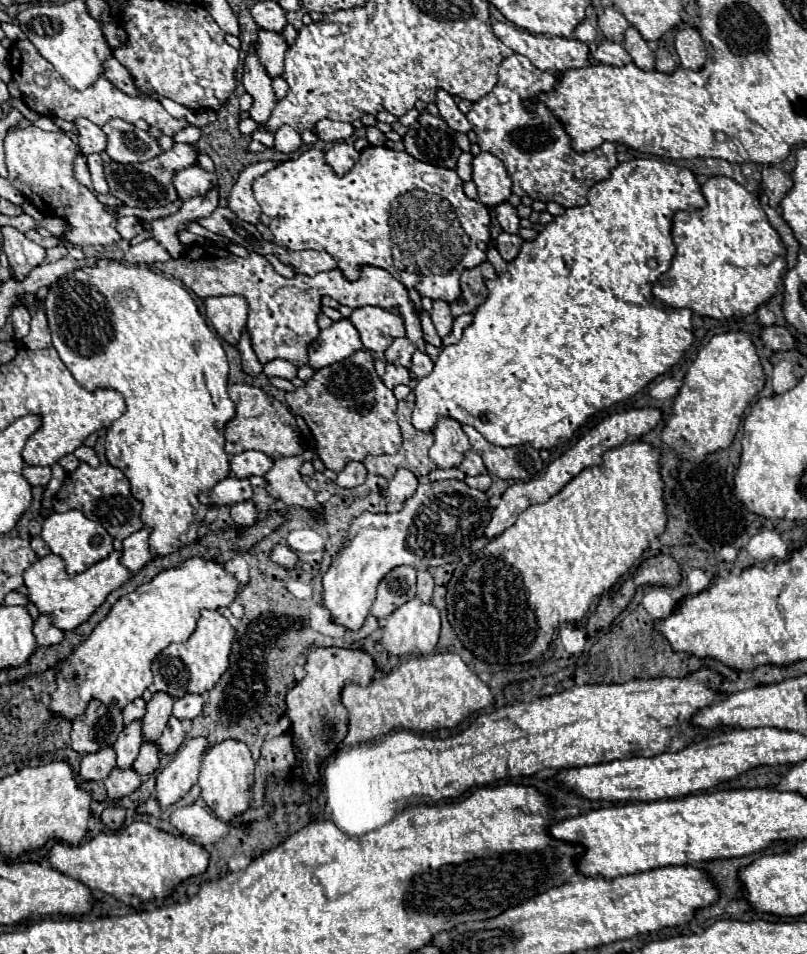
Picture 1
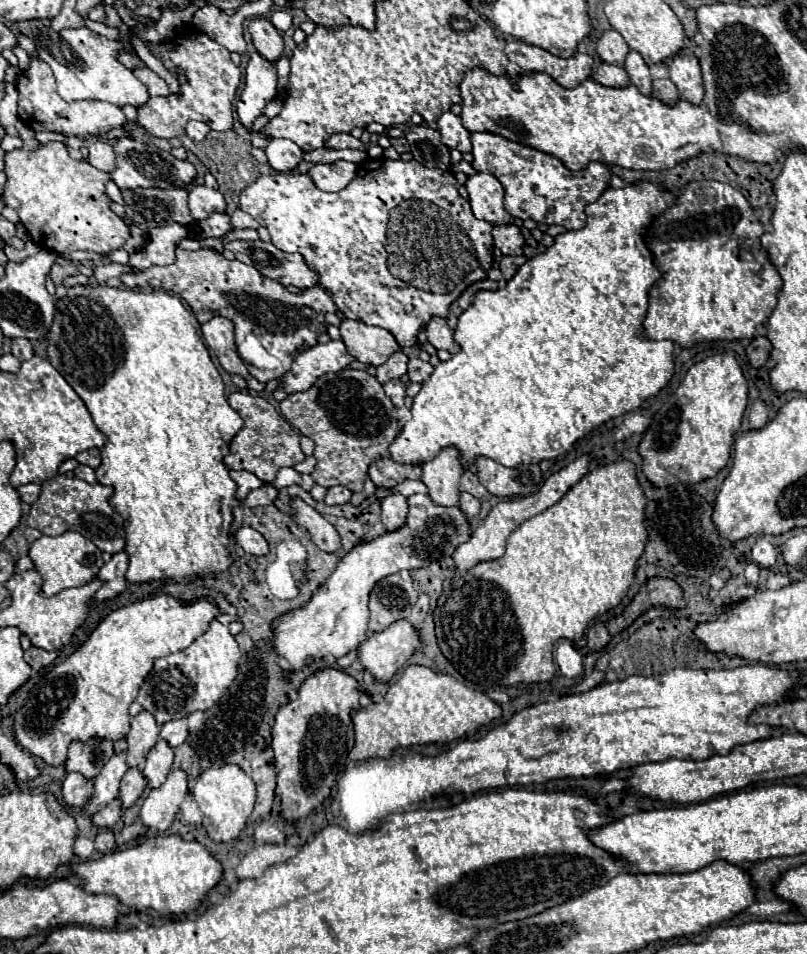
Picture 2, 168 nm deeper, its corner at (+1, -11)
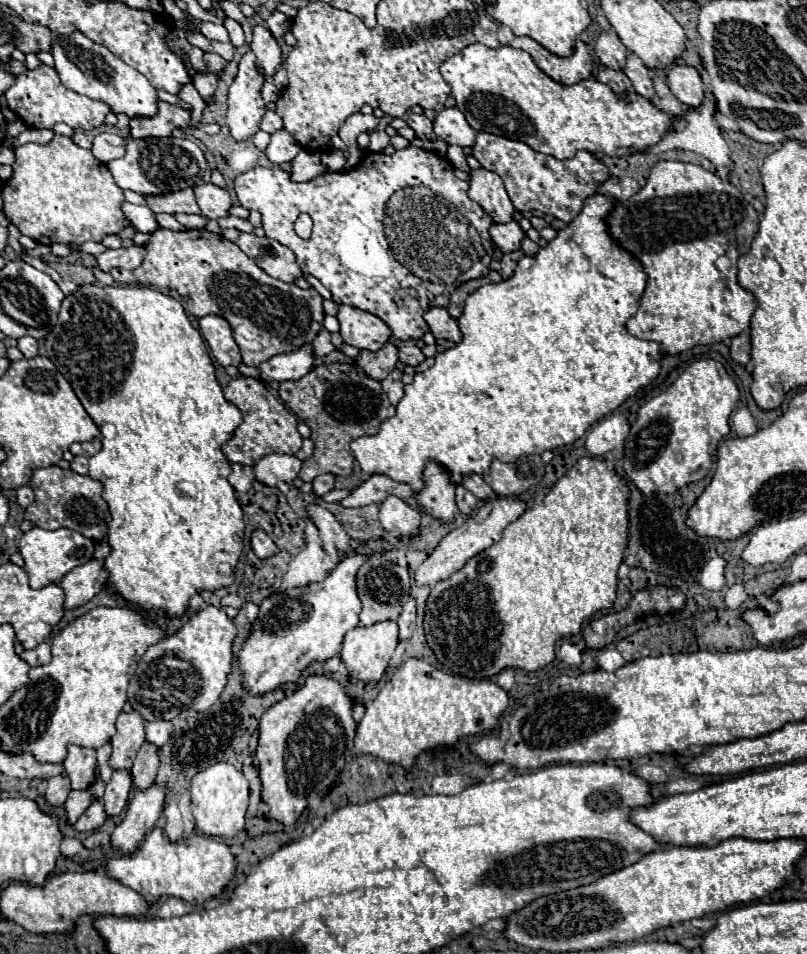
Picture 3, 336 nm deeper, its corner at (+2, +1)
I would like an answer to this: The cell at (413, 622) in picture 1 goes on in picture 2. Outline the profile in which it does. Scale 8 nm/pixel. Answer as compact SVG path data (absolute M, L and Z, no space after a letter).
M397 620L383 632L371 634L359 646L359 658L377 680L389 682L395 672L421 650L421 636L409 620Z

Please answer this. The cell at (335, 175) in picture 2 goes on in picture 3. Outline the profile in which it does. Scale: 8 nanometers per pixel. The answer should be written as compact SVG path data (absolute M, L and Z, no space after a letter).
M300 150L300 154L292 160L290 180L292 182L306 182L306 180L312 180L318 174L322 174L322 170L324 170L324 166L322 166L320 156L316 152Z

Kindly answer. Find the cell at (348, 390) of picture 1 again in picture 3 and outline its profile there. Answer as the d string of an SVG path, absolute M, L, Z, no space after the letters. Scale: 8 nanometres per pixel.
M336 362L330 366L316 366L300 380L282 382L278 394L282 402L312 430L310 440L314 442L314 454L302 464L298 474L302 482L312 482L324 472L340 476L352 474L354 452L350 450L350 442L358 436L376 434L380 422L396 414L388 396L384 396L380 382L364 376L364 372L360 372L354 364Z

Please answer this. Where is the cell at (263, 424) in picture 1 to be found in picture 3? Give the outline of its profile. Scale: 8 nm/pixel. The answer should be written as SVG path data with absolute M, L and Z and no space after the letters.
M250 376L232 378L230 384L224 388L224 398L230 404L234 404L244 418L242 424L236 428L234 436L222 446L222 452L230 462L236 462L242 466L254 466L266 454L272 454L272 452L296 454L300 450L302 438L296 430L298 426L296 416L276 396L270 394L270 390L264 386L260 378L250 378Z

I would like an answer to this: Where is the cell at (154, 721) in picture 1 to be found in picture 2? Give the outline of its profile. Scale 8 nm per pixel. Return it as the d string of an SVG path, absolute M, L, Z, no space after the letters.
M143 710L135 718L131 718L131 730L127 734L127 742L129 742L127 764L129 766L137 766L137 768L145 766L145 758L149 750L157 744L159 732L161 732L161 724L155 720L151 712Z

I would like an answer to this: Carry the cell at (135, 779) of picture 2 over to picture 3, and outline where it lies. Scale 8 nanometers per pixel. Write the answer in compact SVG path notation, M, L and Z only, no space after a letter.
M114 770L112 780L106 784L106 792L102 796L104 812L108 814L108 818L114 818L124 810L130 790L132 790L132 778L128 776L128 770Z

